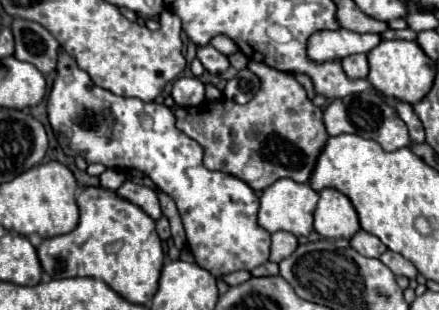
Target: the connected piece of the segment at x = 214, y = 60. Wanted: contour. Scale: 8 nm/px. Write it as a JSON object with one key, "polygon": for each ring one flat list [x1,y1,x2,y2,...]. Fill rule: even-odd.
{"polygon":[[203,46,197,50,197,58,201,60,201,64,205,66,205,70,213,76,223,74,229,68,229,60,227,56,223,56,221,52,217,52,213,46]]}

